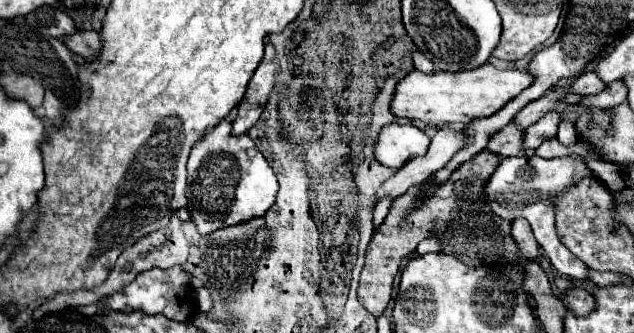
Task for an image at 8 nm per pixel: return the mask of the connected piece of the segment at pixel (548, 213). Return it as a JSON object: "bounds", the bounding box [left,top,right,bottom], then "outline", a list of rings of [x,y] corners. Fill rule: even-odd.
{"bounds":[484,155,592,279],"outline":[[[522,155],[522,157],[502,159],[496,171],[492,173],[492,177],[488,179],[488,183],[484,185],[484,197],[486,197],[486,203],[492,207],[492,211],[506,221],[514,221],[514,217],[524,217],[530,223],[536,241],[546,251],[548,259],[552,261],[554,269],[558,273],[570,275],[572,279],[586,279],[588,269],[556,237],[554,197],[586,175],[592,175],[592,171],[588,169],[586,159],[578,155],[568,155],[562,159],[542,159],[538,155],[532,155],[532,157]]]}

